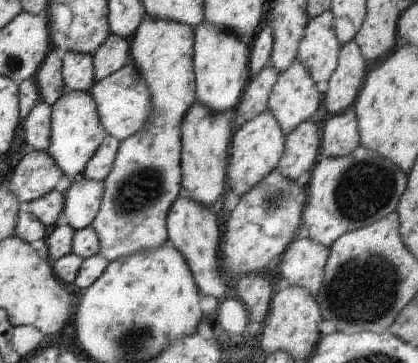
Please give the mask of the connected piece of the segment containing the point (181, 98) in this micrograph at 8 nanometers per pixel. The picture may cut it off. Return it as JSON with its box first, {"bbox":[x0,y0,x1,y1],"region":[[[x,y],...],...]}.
{"bbox":[92,16,197,263],"region":[[[150,16],[132,36],[131,59],[149,84],[153,115],[138,138],[121,142],[112,172],[104,181],[101,209],[92,225],[101,242],[100,253],[110,263],[140,251],[154,250],[169,240],[169,210],[173,202],[184,194],[181,124],[197,102],[193,65],[196,39],[193,26]]]}

